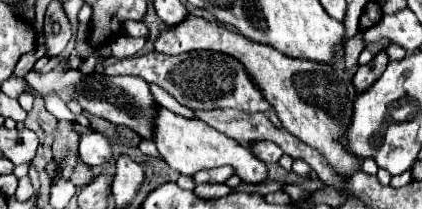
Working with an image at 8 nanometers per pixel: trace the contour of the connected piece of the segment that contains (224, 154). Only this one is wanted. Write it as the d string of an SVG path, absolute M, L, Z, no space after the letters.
M163 107L159 109L157 121L155 121L155 145L161 153L161 157L167 161L167 165L173 167L175 171L179 171L181 175L195 175L197 171L203 171L203 169L231 165L235 175L243 183L257 185L267 179L267 165L261 163L259 159L255 159L247 147L239 145L235 139L219 133L217 129L209 127L207 123L203 123L199 119L179 117Z

